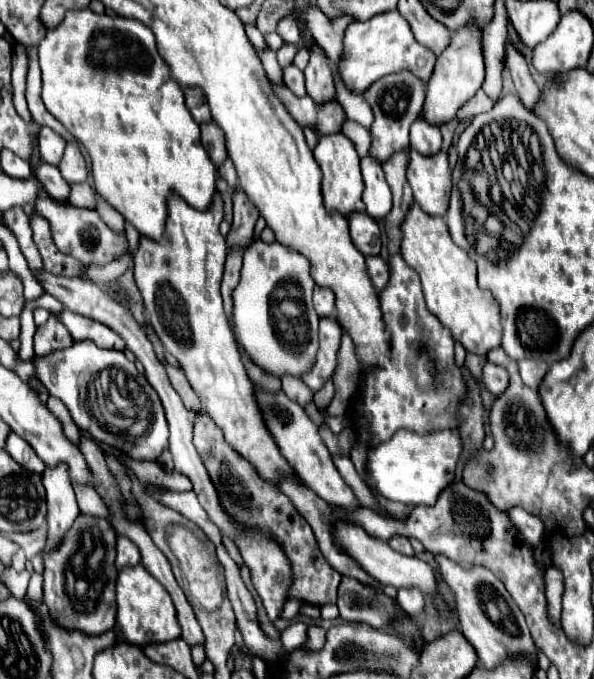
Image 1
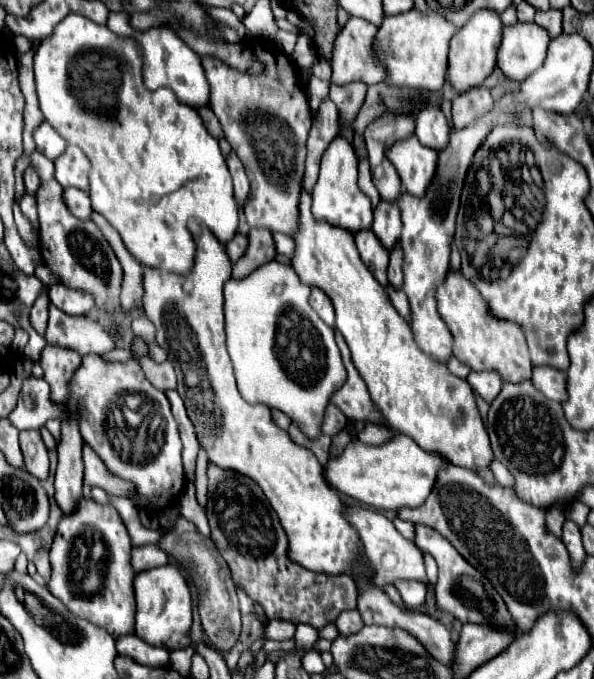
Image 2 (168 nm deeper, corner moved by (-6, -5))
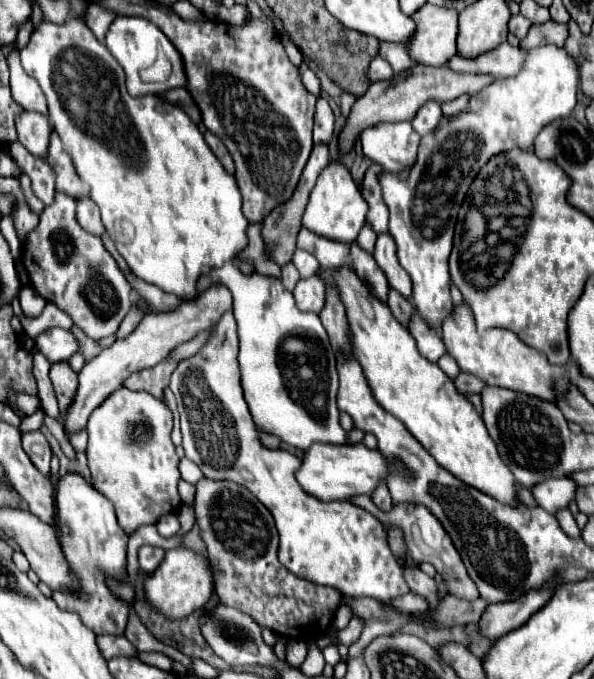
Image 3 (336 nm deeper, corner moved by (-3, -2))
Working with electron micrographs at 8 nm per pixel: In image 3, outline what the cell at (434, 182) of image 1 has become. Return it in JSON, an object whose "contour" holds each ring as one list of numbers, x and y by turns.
{"contour":[[409,121,379,123,361,131,361,143,363,153,381,163,385,171,405,171,403,167,411,167,417,159,419,135]]}

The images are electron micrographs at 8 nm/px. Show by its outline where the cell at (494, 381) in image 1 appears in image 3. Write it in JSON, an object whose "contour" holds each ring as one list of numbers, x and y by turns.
{"contour":[[459,373,459,377,453,383,455,383,457,391,465,393,465,395,469,395,469,393,481,393,485,389,485,383,481,383,481,379,475,379,469,373]]}

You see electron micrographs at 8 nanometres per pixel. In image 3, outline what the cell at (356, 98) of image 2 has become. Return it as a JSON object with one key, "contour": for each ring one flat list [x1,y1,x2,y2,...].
{"contour":[[373,57,371,59,371,65,369,65,369,71,367,71,369,83,379,81,379,79,391,79,391,77,393,77,393,71,391,71,389,63,383,61,381,57]]}

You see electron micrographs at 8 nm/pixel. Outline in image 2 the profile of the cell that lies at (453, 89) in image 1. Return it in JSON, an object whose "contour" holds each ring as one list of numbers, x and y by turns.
{"contour":[[478,10,450,40,450,56,448,56,448,78,452,86,460,92,482,84,496,66,496,50,500,48,502,38,502,22,494,10]]}

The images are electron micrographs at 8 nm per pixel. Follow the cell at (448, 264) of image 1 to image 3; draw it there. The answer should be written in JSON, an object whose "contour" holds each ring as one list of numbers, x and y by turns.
{"contour":[[465,301,459,303,459,305,455,305,453,313,449,313,445,317,441,335,443,335,443,343,447,347,447,353,457,361,457,365,461,367,461,371,479,377,487,385,505,387,505,389,521,391,521,393,527,393,527,395,537,395,537,397,547,399,547,401,553,401,553,397,565,391,565,387,567,387,567,381,564,378,564,369,560,366,551,365,543,353,539,353,533,347,525,345,513,331,509,331,509,329,487,329,483,335,479,335,477,329,475,329,475,319,473,319,471,307]]}

